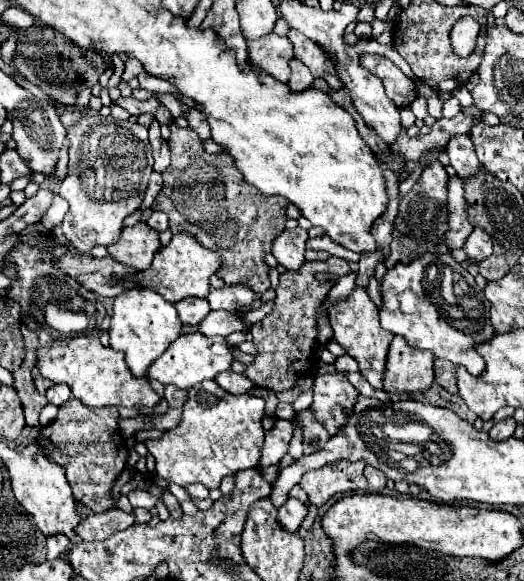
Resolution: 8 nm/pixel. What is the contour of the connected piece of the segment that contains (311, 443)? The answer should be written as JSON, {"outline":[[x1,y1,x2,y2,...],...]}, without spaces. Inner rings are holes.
{"outline":[[310,408,298,412,296,422,304,428,304,454,312,454,312,452,324,448,324,444,330,440,330,434,324,430,324,426,320,426,320,422,316,422,316,418,312,418]]}

